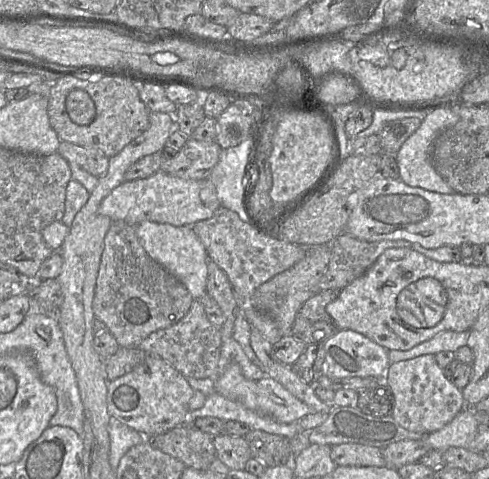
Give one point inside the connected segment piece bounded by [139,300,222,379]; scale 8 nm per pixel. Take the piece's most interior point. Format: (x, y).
(192, 345)

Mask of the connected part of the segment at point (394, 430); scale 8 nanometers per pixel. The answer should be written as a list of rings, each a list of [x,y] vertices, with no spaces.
[[[332,404],[327,419],[321,425],[301,430],[290,440],[290,444],[293,458],[295,458],[304,449],[313,444],[329,445],[332,447],[344,443],[356,443],[384,449],[394,442],[406,439],[424,440],[425,435],[403,428],[394,419],[393,415],[377,417],[362,412],[355,405],[336,406]]]

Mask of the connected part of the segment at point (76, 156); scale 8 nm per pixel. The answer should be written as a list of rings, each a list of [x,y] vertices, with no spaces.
[[[61,141],[58,153],[67,162],[78,164],[82,169],[97,178],[102,177],[108,170],[109,158],[97,149]]]

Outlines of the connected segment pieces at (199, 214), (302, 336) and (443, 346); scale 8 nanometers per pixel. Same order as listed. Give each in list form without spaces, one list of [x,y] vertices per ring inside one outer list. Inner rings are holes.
[[[159,170],[147,178],[124,181],[102,200],[98,211],[99,214],[107,216],[111,221],[121,220],[134,226],[143,221],[167,223],[174,226],[193,226],[198,221],[211,218],[220,206],[215,186],[208,178],[204,180],[190,180]]]
[[[324,290],[305,301],[296,313],[291,334],[308,345],[325,343],[341,330],[326,312],[326,305],[335,300],[341,290]]]
[[[443,331],[432,339],[422,342],[409,350],[390,350],[388,352],[389,362],[392,364],[426,354],[436,355],[442,351],[455,352],[460,347],[467,345],[469,334],[469,331]]]

